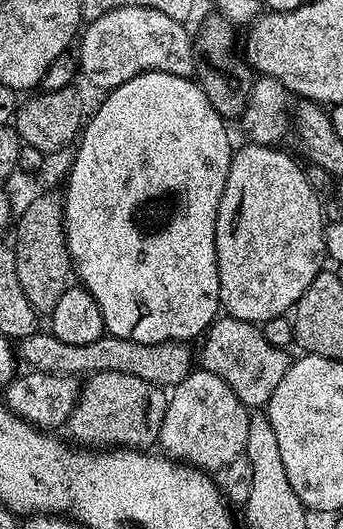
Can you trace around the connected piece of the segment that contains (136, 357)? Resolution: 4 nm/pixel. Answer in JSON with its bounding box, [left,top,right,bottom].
[18,332,194,388]

